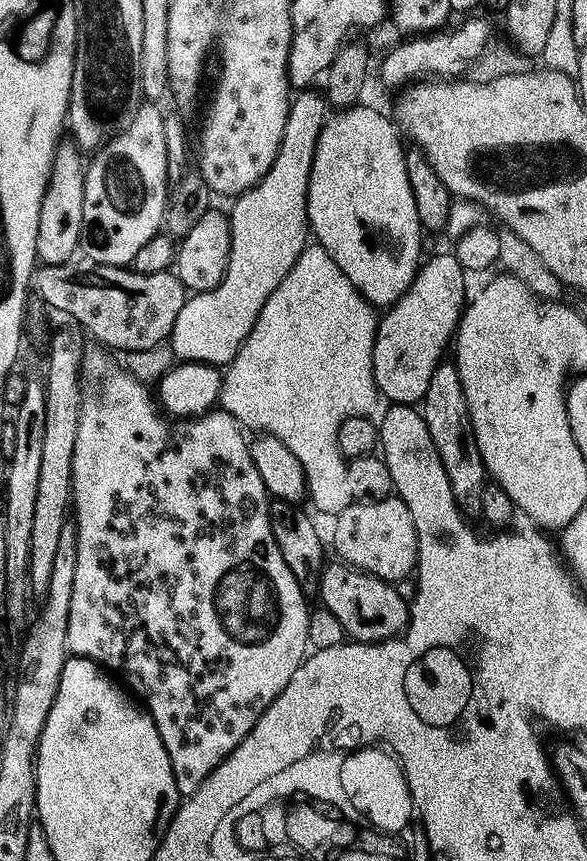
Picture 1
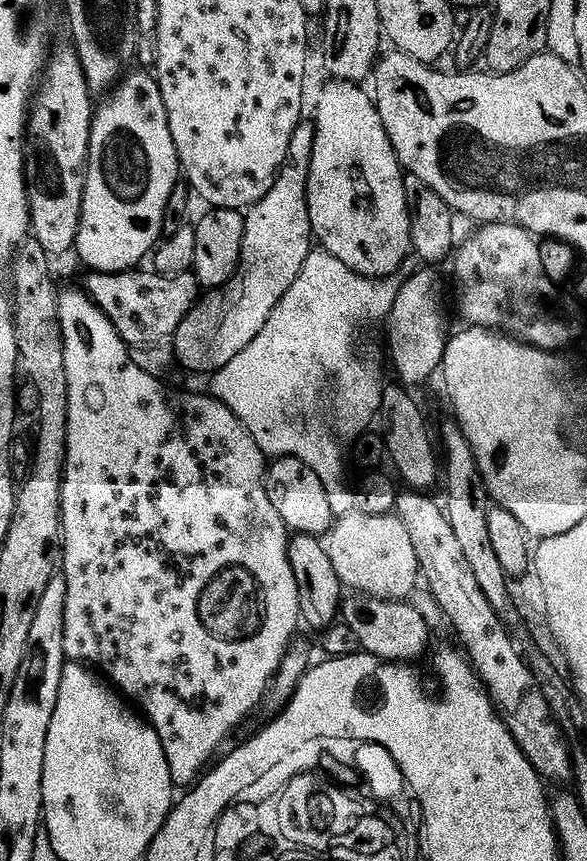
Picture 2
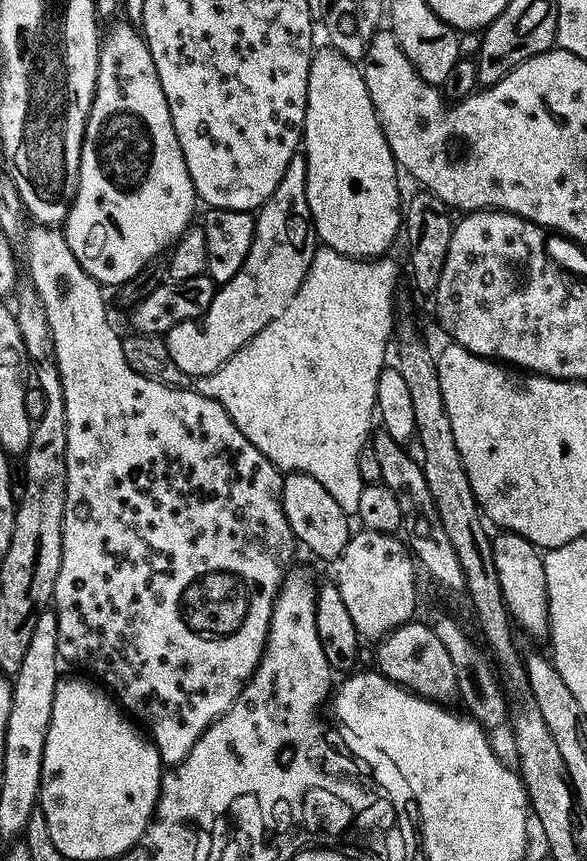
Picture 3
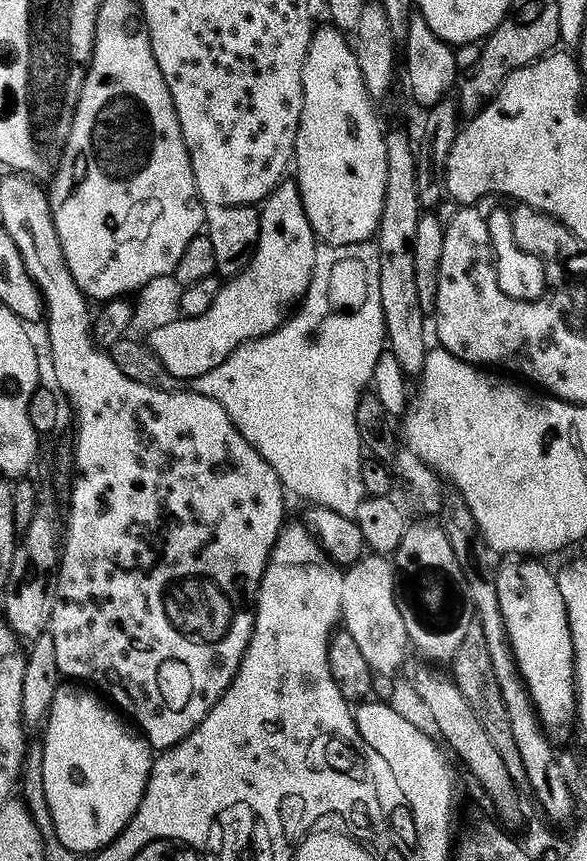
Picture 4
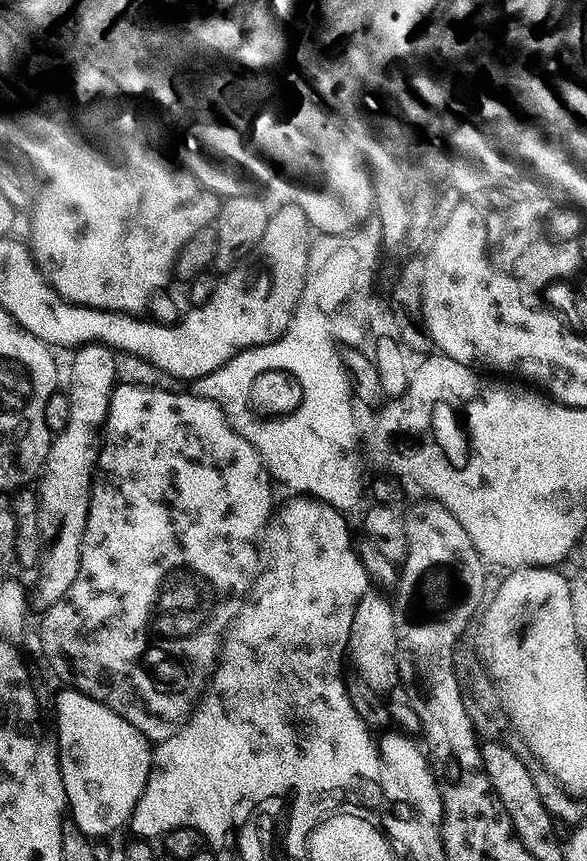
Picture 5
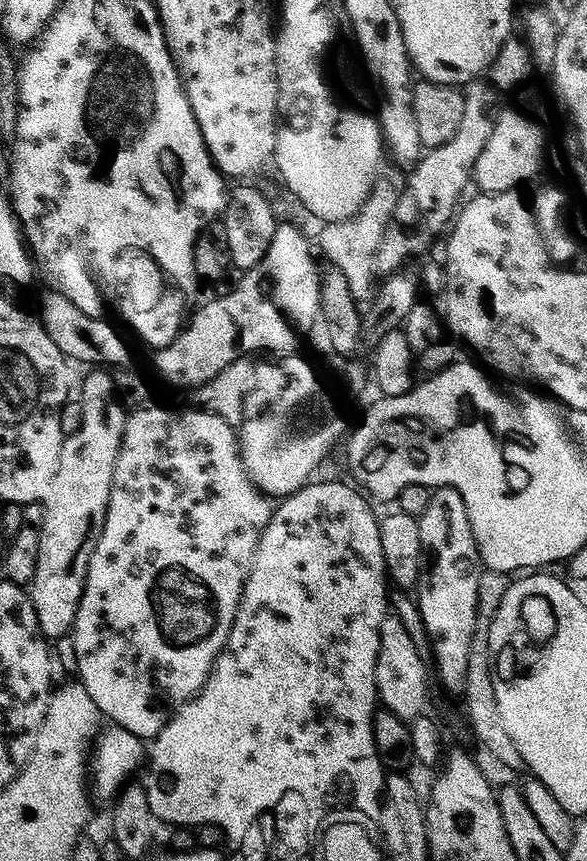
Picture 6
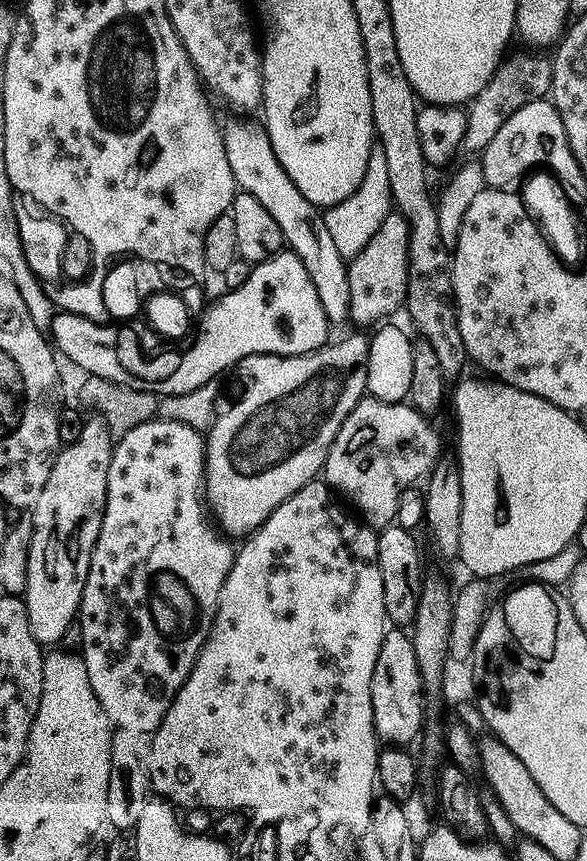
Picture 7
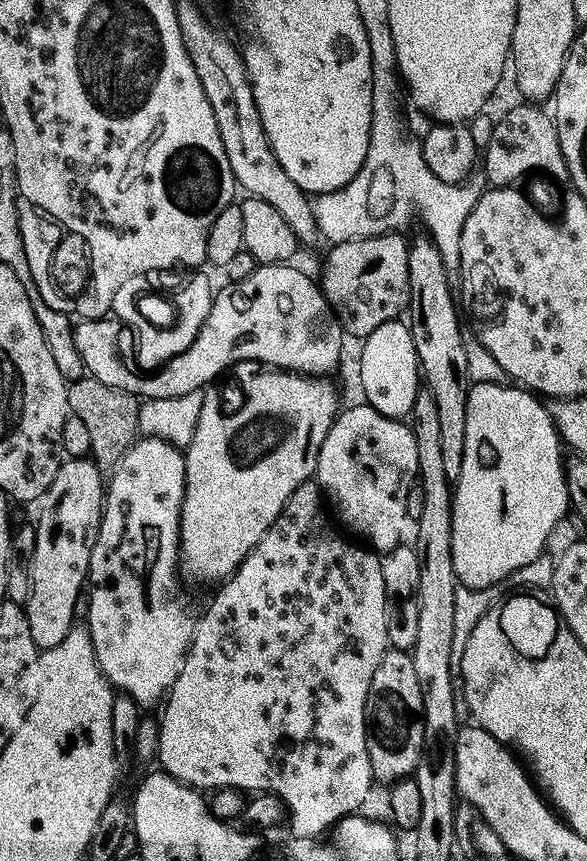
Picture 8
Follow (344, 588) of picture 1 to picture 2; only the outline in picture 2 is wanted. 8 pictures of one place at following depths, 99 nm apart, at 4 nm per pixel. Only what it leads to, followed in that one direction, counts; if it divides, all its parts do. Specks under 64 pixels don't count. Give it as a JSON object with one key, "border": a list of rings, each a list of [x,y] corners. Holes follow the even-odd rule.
{"border":[[[350,594],[341,602],[340,618],[356,633],[361,649],[380,662],[414,662],[425,652],[428,640],[432,636],[427,623],[406,600],[386,600]]]}

